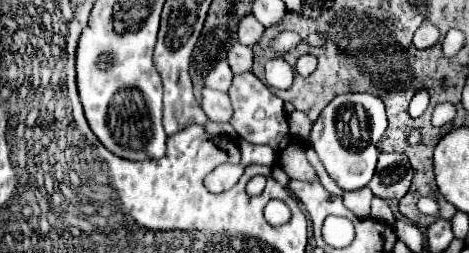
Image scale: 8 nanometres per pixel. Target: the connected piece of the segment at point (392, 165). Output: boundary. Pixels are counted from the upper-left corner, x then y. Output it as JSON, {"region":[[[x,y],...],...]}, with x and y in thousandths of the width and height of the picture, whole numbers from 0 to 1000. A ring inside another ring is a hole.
{"region":[[[812,601],[804,672],[800,672],[795,711],[787,719],[787,743],[791,743],[795,775],[804,775],[804,783],[855,791],[876,735],[876,704],[881,704],[881,672],[876,672],[864,609]]]}

